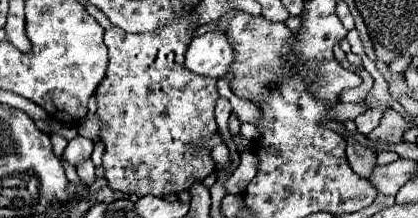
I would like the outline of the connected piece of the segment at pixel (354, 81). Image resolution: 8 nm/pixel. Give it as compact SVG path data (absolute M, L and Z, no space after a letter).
M336 60L324 62L320 68L322 68L320 76L310 86L310 90L314 92L314 96L318 96L318 100L334 102L334 100L338 100L338 94L342 90L356 88L356 86L362 84L362 78L358 74L342 68Z

